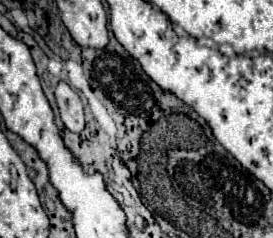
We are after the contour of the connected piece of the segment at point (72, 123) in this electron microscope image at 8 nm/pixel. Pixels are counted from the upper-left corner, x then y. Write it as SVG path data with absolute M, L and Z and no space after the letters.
M58 82L56 86L56 104L60 110L60 118L70 132L84 130L84 106L80 96L66 84Z

